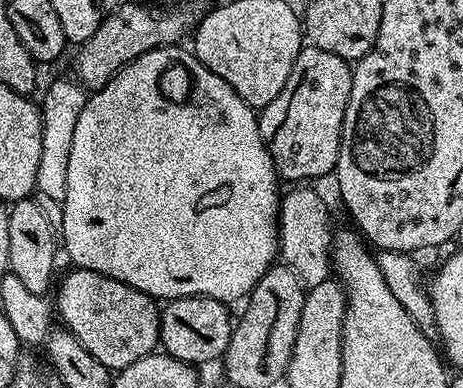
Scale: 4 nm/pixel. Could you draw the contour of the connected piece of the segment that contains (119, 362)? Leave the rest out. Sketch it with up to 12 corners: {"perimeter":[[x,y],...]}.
{"perimeter":[[71,269],[61,323],[109,371],[153,353],[157,301]]}

